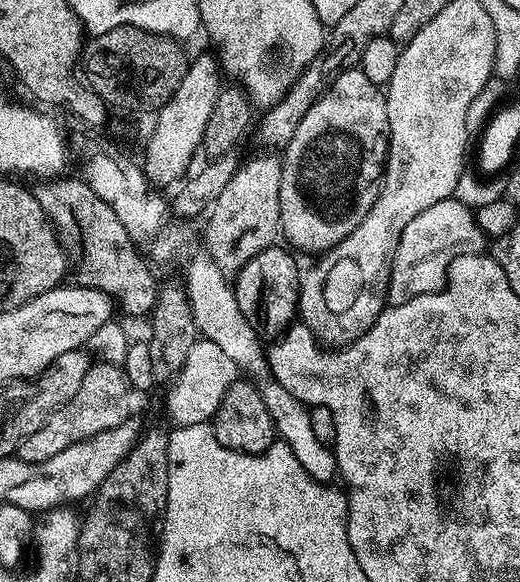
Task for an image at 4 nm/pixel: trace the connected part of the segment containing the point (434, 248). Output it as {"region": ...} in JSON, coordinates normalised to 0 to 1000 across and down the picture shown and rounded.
{"region":[[[873,340],[837,347],[837,354],[821,354],[813,368],[798,368],[798,375],[790,375],[783,395],[775,395],[767,409],[767,423],[748,462],[746,521],[769,522],[771,517],[787,514],[796,497],[783,483],[808,483],[813,474],[810,466],[815,464],[817,454],[829,452],[831,447],[840,447],[846,440],[913,440],[931,435],[935,426],[937,407],[917,385],[912,359]]]}

